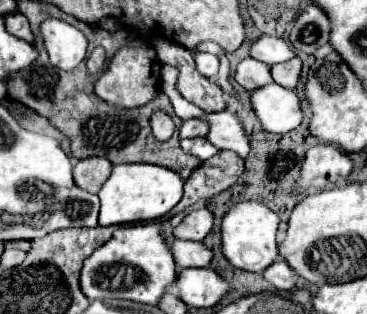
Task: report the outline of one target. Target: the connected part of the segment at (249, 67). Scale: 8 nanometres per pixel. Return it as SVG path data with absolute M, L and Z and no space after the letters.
M252 57L244 59L242 63L238 63L236 67L236 75L234 79L248 91L254 91L254 89L260 89L268 83L272 83L272 77L270 77L270 67L262 61L256 61Z

